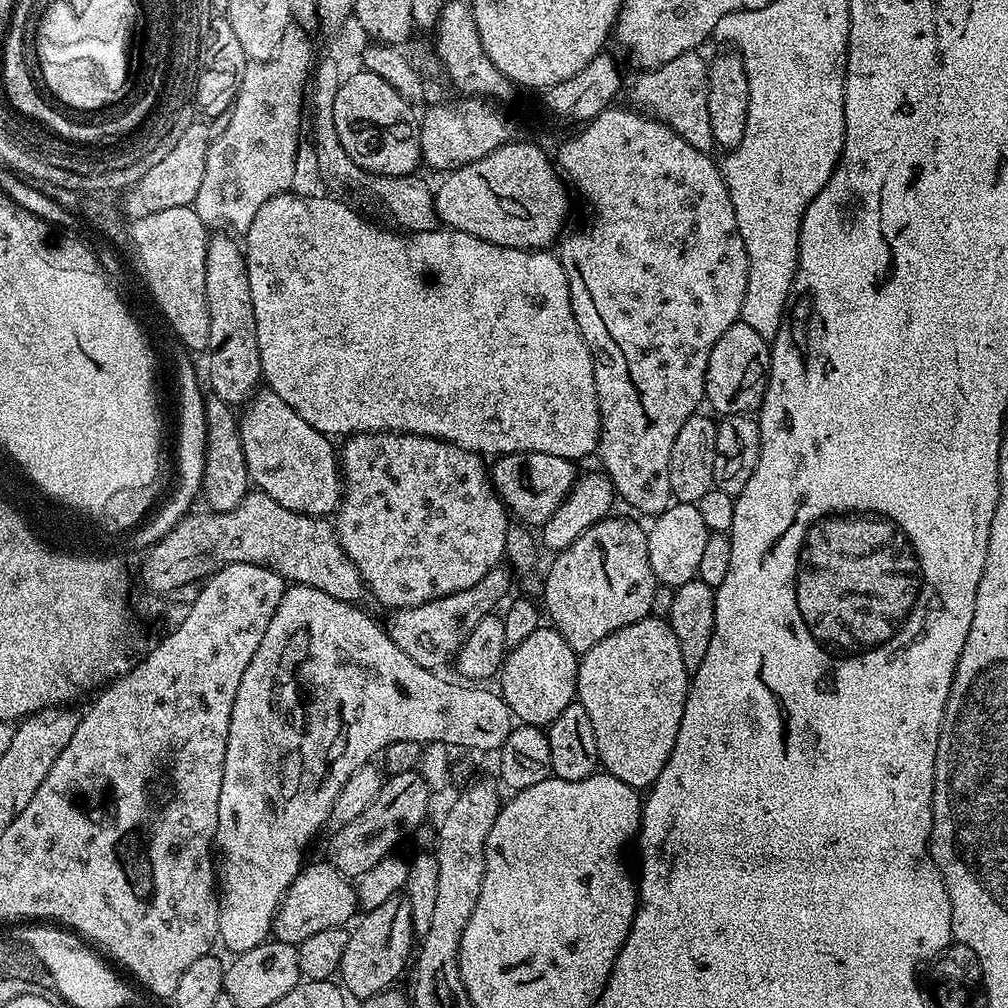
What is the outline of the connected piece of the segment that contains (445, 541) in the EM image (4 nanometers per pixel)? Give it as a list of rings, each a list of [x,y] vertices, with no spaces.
[[[358,432],[347,437],[347,439],[343,441],[343,444],[339,449],[338,459],[340,461],[342,479],[346,487],[344,489],[344,495],[341,499],[339,509],[334,516],[334,527],[336,530],[336,537],[339,538],[341,546],[346,550],[348,557],[354,562],[354,566],[358,566],[358,570],[362,574],[362,578],[364,579],[367,591],[370,593],[371,599],[373,596],[378,603],[385,604],[385,606],[388,607],[388,610],[395,610],[398,608],[417,608],[420,604],[424,604],[427,600],[437,600],[446,594],[454,594],[458,590],[466,590],[470,586],[474,586],[474,582],[478,582],[481,578],[483,578],[490,568],[497,567],[497,565],[505,559],[504,547],[506,546],[506,530],[510,513],[508,509],[504,507],[504,502],[501,500],[500,495],[496,493],[495,486],[492,485],[489,465],[486,463],[485,457],[481,456],[480,453],[471,452],[462,446],[454,446],[445,440],[435,440],[429,436],[415,436],[409,432]]]

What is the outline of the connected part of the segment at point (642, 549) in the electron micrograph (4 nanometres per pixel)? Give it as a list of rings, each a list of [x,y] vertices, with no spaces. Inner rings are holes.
[[[616,514],[598,521],[582,538],[578,538],[568,548],[555,553],[552,565],[544,576],[545,592],[542,599],[543,609],[550,619],[551,627],[566,638],[566,642],[578,654],[589,652],[602,638],[614,634],[627,624],[644,619],[651,610],[651,599],[658,581],[650,570],[648,557],[648,538],[645,529],[639,528],[632,520],[619,520]]]

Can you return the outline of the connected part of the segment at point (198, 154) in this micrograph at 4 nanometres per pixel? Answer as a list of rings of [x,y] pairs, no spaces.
[[[195,122],[179,132],[181,138],[168,144],[169,153],[162,162],[156,163],[143,175],[138,185],[141,209],[144,212],[174,210],[174,206],[195,205],[198,190],[202,190],[202,178],[206,174],[206,154],[210,143],[208,124]]]

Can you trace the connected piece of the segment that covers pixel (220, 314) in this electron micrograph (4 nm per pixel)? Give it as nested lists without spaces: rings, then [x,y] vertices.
[[[216,234],[209,239],[206,254],[206,306],[210,314],[207,387],[211,395],[222,398],[222,402],[243,406],[256,395],[262,373],[254,302],[250,302],[248,263],[244,260],[244,249],[235,235]]]

